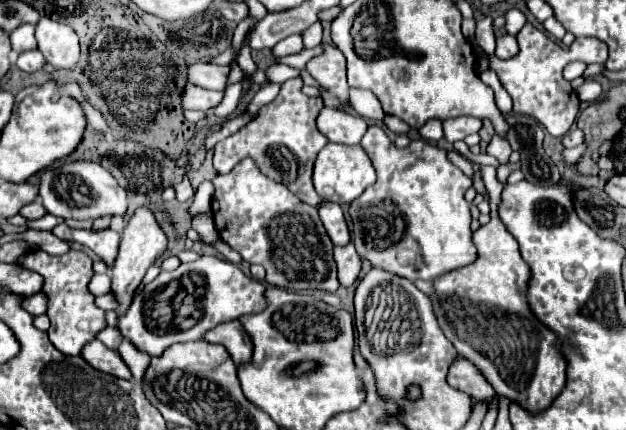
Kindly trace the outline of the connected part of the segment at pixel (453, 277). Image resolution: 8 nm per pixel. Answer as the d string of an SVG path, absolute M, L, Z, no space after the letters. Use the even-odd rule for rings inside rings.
M480 167L490 195L492 221L474 233L478 259L462 269L450 271L434 281L436 293L430 297L438 323L456 347L488 379L498 395L518 401L528 411L542 411L566 385L566 359L560 353L560 339L528 307L526 291L530 267L518 251L518 241L498 217L504 185L496 179L494 167Z

